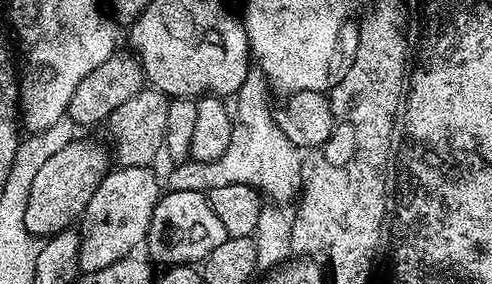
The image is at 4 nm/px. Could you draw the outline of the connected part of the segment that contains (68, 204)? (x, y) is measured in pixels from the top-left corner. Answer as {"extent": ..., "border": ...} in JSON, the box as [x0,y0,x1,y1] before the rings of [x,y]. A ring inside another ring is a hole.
{"extent":[27,138,110,238],"border":[[[75,138],[63,146],[63,150],[51,154],[51,158],[39,166],[35,182],[31,182],[31,190],[27,194],[27,230],[35,237],[48,238],[80,221],[87,202],[91,202],[91,194],[95,194],[99,182],[110,168],[110,149],[106,145],[104,148],[97,140]]]}

